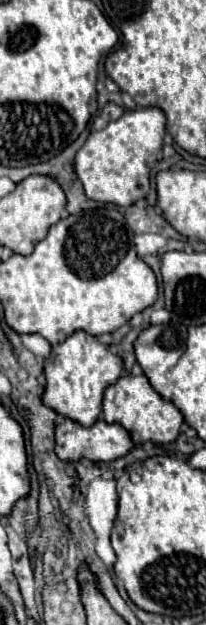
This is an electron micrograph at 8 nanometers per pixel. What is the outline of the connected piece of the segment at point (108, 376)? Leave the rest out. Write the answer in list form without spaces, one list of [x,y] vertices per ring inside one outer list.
[[[79,330],[71,334],[65,342],[55,344],[51,356],[45,360],[47,386],[43,394],[43,404],[53,408],[57,414],[69,416],[71,420],[83,426],[93,426],[99,420],[103,408],[101,406],[103,392],[107,390],[107,386],[119,380],[121,372],[123,372],[123,360],[95,336]]]

